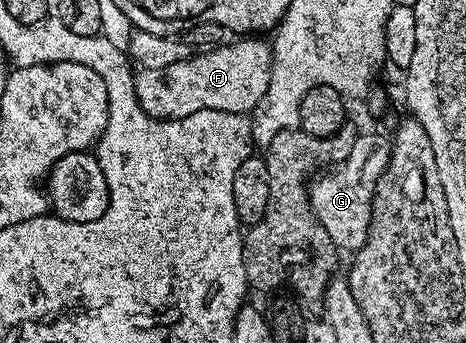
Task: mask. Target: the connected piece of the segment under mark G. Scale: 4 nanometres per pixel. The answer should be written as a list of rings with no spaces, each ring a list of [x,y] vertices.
[[[362,134],[355,137],[352,152],[337,168],[319,173],[309,183],[310,209],[339,251],[357,252],[370,235],[370,217],[374,214],[374,189],[390,163],[392,142],[382,134]]]

